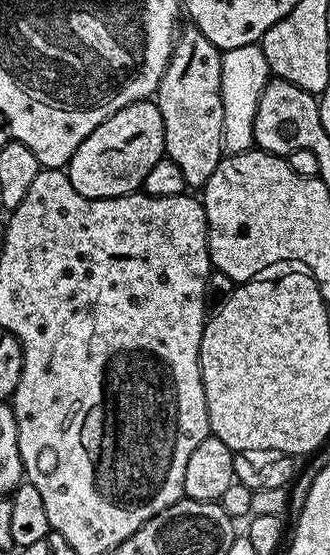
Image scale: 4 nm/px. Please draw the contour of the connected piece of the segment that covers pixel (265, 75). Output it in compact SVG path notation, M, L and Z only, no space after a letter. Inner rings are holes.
M257 44L242 45L238 49L230 49L220 56L222 61L222 133L224 134L224 150L227 154L237 155L254 147L254 113L258 111L258 101L262 97L264 87L270 82L268 62Z

